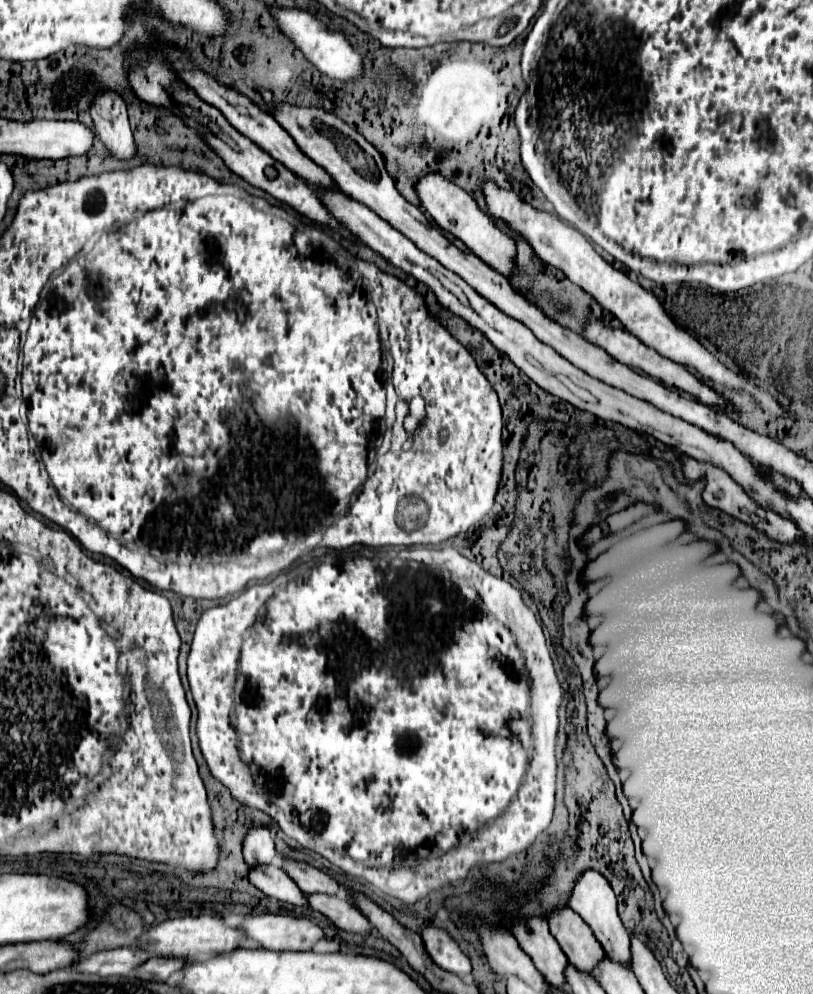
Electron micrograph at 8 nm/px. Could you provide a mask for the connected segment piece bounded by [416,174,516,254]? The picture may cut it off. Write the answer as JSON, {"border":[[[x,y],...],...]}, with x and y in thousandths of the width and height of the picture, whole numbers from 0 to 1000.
{"border":[[[541,175],[517,177],[517,181],[512,181],[512,195],[517,199],[517,207],[534,219],[534,223],[544,231],[558,235],[561,239],[568,239],[568,243],[576,249],[578,247],[595,247],[593,256],[598,256],[598,249],[635,249],[632,241],[610,229],[605,219],[585,207],[581,197],[573,195],[566,187],[549,181],[546,177],[541,177]]]}

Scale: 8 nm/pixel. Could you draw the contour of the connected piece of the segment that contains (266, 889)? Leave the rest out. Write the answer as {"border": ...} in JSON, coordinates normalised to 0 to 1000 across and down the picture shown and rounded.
{"border":[[[325,869],[325,873],[305,873],[305,885],[332,903],[362,911],[379,911],[374,897],[369,897],[369,893],[342,869]]]}

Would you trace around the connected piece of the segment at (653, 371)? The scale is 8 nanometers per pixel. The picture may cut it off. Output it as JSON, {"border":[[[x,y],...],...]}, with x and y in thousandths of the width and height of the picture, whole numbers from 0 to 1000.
{"border":[[[728,322],[728,324],[723,324],[723,328],[721,328],[721,332],[718,332],[718,338],[721,338],[721,342],[726,342],[728,346],[743,350],[743,352],[745,352],[753,360],[758,360],[760,364],[768,364],[768,366],[775,368],[775,370],[790,372],[792,376],[797,376],[797,378],[812,382],[817,388],[824,388],[824,390],[834,390],[834,392],[839,392],[839,394],[846,394],[846,396],[854,398],[859,404],[866,404],[866,408],[886,410],[886,412],[891,412],[891,414],[895,414],[895,410],[903,410],[888,396],[883,396],[883,394],[876,392],[871,386],[866,386],[863,382],[859,382],[851,374],[846,374],[844,368],[836,368],[836,366],[831,366],[831,364],[827,364],[827,362],[812,358],[807,352],[802,352],[802,350],[797,350],[795,346],[790,346],[782,338],[777,338],[777,336],[770,334],[770,332],[753,332],[753,330],[743,328],[740,324]]]}

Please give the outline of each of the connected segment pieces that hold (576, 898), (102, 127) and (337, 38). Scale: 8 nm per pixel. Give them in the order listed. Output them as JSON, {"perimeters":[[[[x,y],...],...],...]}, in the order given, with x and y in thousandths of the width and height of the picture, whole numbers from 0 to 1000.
{"perimeters":[[[[718,875],[708,887],[706,887],[706,893],[704,893],[704,899],[699,903],[699,911],[716,922],[716,926],[728,934],[733,946],[740,950],[740,954],[748,958],[750,964],[760,966],[760,968],[775,968],[775,952],[772,952],[772,936],[768,934],[763,922],[760,922],[760,913],[758,913],[758,899],[750,891],[750,887],[733,875]]],[[[128,91],[116,97],[111,117],[116,121],[116,133],[140,155],[140,159],[162,159],[167,155],[167,145],[157,127],[155,103],[145,93]]],[[[335,8],[337,16],[342,18],[349,34],[376,54],[376,58],[399,74],[413,80],[433,80],[445,74],[445,58],[443,54],[426,42],[421,32],[408,32],[401,30],[401,26],[384,18],[376,10],[364,10],[364,8]]]]}

